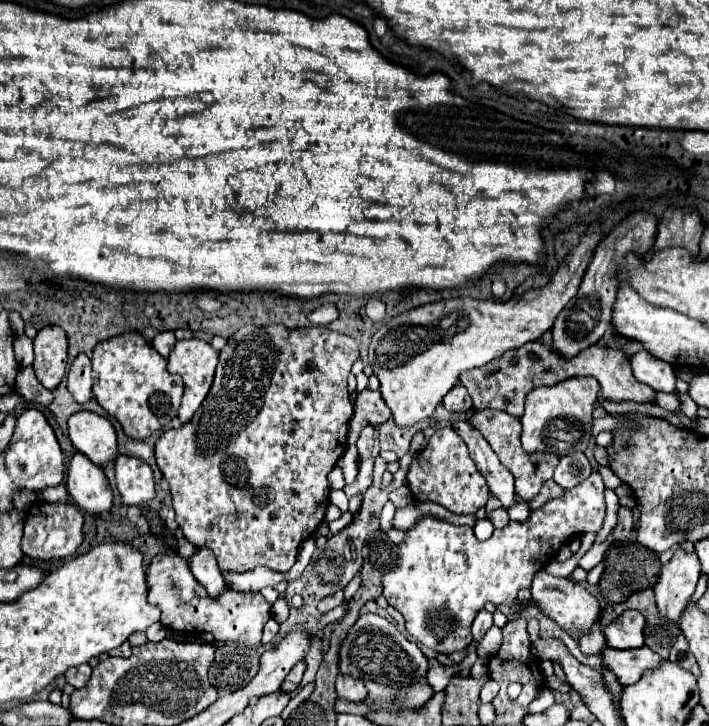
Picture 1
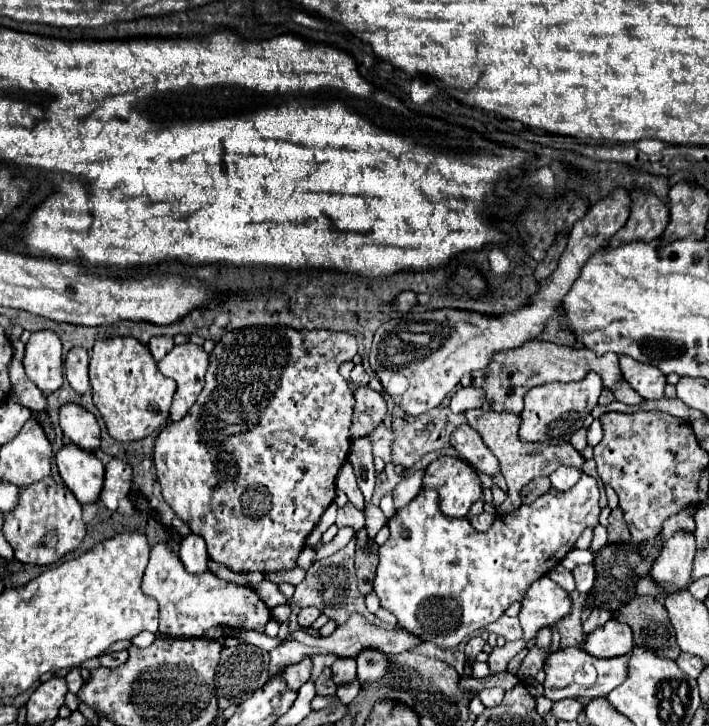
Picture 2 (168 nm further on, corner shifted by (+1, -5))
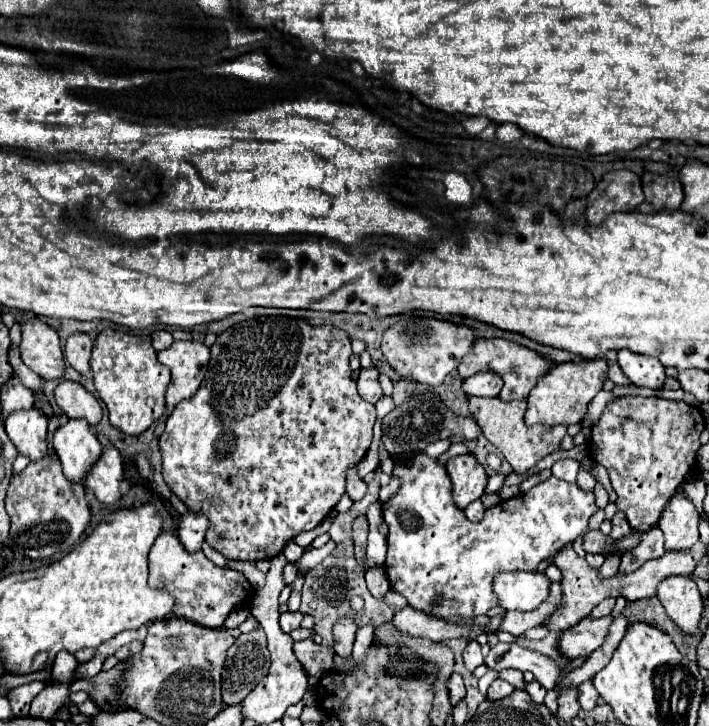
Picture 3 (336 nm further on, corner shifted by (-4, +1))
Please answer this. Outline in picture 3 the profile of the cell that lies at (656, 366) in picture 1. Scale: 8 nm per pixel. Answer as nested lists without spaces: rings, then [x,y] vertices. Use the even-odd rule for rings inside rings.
[[[624,349],[624,351],[618,351],[618,365],[636,387],[662,389],[664,385],[664,379],[666,379],[664,365],[656,357],[638,355]]]

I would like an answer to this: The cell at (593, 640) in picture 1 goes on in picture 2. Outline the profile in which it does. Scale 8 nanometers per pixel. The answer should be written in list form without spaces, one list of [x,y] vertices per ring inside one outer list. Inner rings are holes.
[[[593,607],[591,609],[591,615],[583,621],[583,633],[589,635],[591,631],[595,631],[597,627],[601,627],[603,623],[607,623],[611,619],[611,611],[607,609],[599,609],[599,607]]]

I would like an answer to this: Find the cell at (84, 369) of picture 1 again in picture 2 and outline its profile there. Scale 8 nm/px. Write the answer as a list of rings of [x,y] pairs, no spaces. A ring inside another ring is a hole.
[[[75,347],[67,353],[65,359],[65,379],[77,393],[87,393],[89,377],[87,377],[87,365],[89,365],[89,353],[83,347]]]

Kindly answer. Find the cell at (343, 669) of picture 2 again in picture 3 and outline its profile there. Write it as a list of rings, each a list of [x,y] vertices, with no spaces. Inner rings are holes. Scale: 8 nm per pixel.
[[[340,619],[334,625],[334,637],[336,637],[334,651],[336,651],[336,655],[340,655],[344,659],[348,659],[352,655],[354,635],[356,635],[356,623],[352,619]]]

